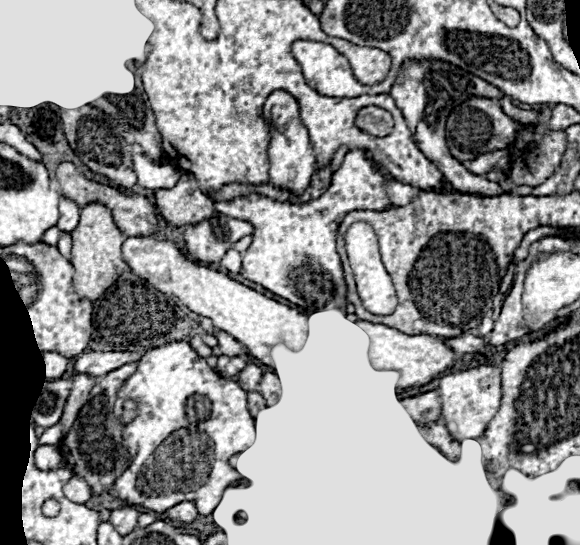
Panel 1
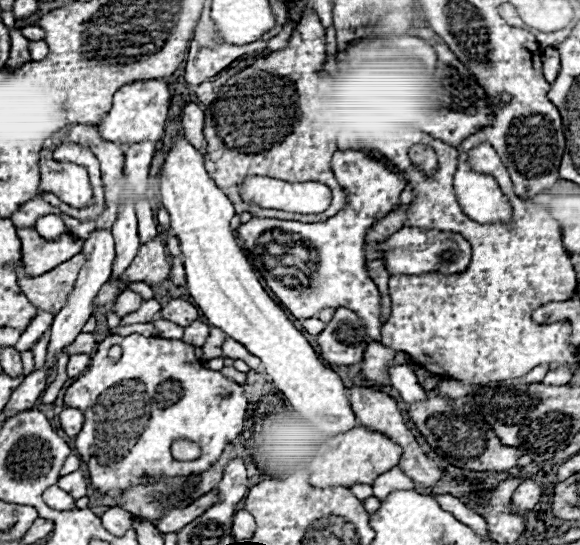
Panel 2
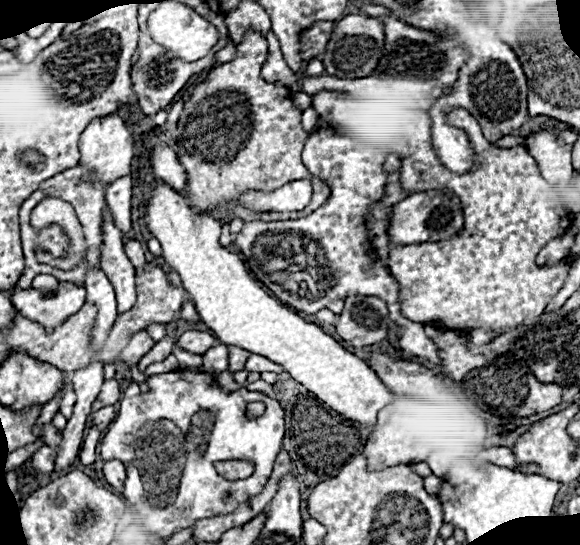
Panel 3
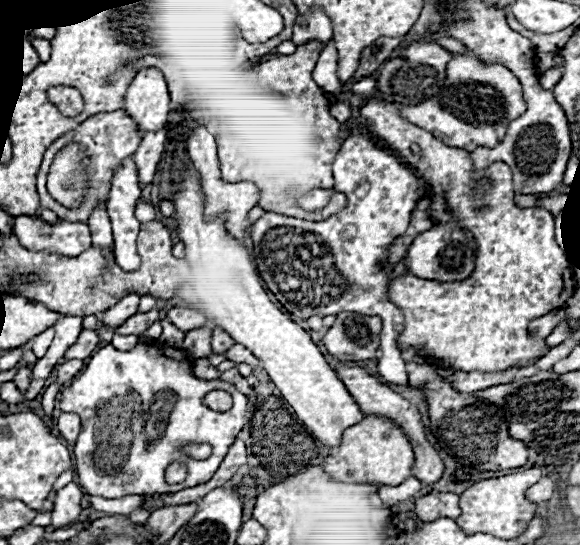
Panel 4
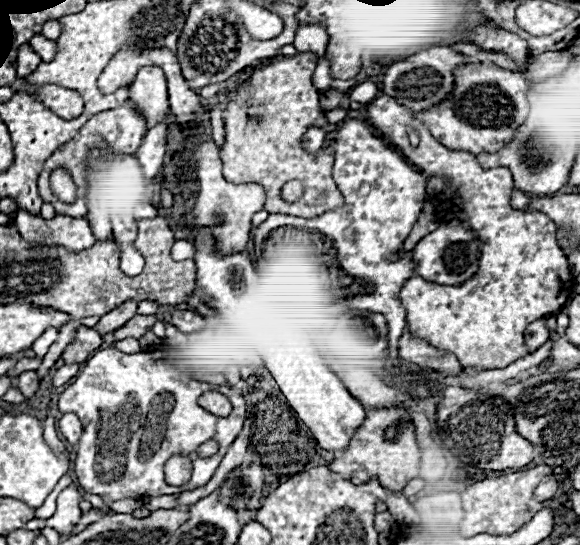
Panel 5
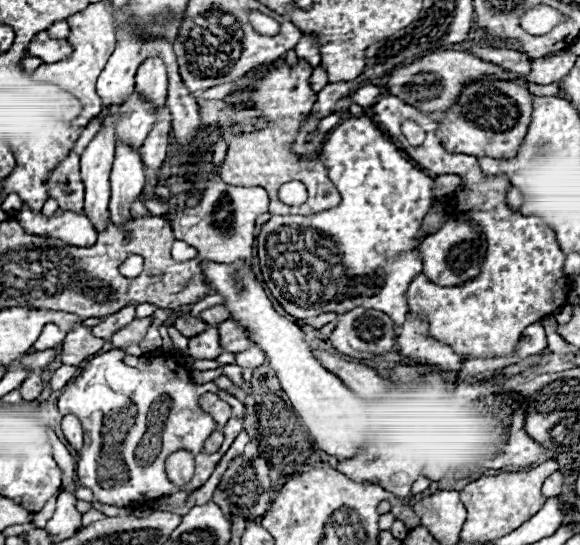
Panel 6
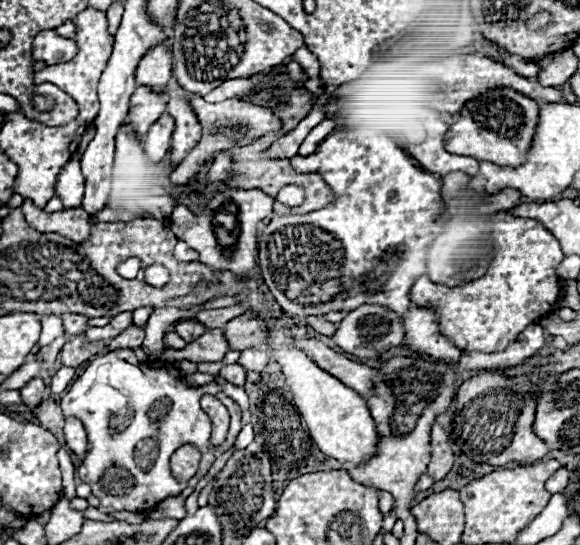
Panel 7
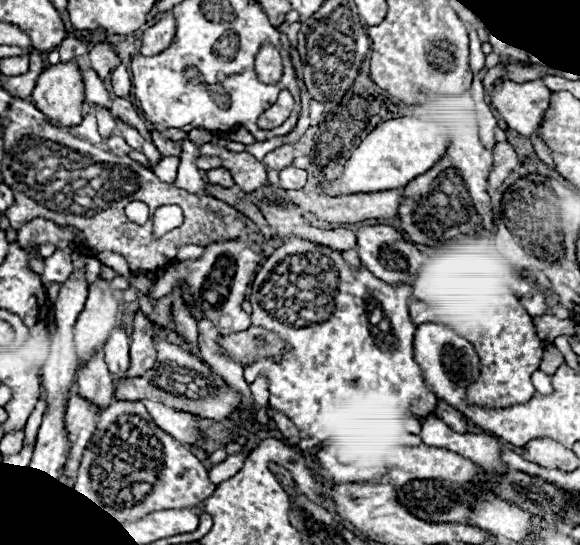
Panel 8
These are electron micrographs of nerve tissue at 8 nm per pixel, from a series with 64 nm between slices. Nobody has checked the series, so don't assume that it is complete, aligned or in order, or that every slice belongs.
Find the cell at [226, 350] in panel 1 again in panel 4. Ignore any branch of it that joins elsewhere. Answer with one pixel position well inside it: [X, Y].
[239, 354]

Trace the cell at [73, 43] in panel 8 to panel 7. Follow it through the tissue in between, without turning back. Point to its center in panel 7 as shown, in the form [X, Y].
[7, 397]

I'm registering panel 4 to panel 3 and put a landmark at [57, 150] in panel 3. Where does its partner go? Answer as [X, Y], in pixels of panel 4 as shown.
[95, 96]

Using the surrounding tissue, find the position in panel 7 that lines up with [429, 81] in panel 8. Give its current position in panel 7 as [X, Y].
[345, 503]

